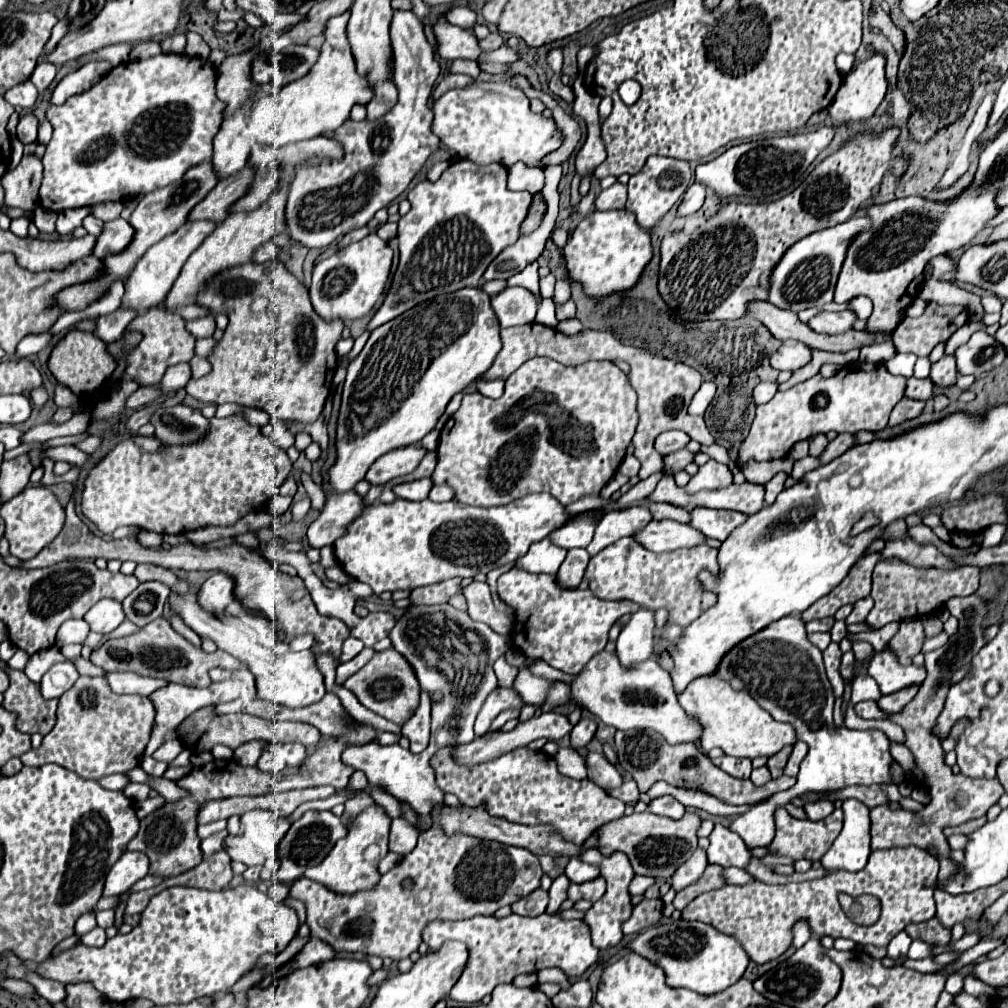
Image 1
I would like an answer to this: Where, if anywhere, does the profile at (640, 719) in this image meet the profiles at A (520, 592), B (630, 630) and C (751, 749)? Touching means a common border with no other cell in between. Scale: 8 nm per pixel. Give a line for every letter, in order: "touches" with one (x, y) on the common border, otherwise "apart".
A: touches (589, 660)
B: touches (630, 665)
C: touches (689, 716)

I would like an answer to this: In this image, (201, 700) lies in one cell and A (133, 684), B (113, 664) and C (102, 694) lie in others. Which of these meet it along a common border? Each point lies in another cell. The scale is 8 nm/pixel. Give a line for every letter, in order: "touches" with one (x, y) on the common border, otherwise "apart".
A: touches (158, 689)
B: touches (189, 685)
C: touches (152, 723)

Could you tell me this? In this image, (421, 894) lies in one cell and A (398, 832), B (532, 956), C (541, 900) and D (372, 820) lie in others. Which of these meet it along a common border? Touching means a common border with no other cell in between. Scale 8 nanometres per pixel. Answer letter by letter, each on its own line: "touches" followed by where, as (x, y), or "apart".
A: touches (414, 847)
B: touches (452, 920)
C: touches (526, 895)
D: touches (336, 891)

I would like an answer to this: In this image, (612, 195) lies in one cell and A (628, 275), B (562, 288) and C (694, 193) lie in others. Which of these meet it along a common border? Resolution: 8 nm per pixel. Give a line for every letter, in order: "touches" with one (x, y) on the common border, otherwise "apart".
A: touches (610, 209)
B: apart
C: apart

